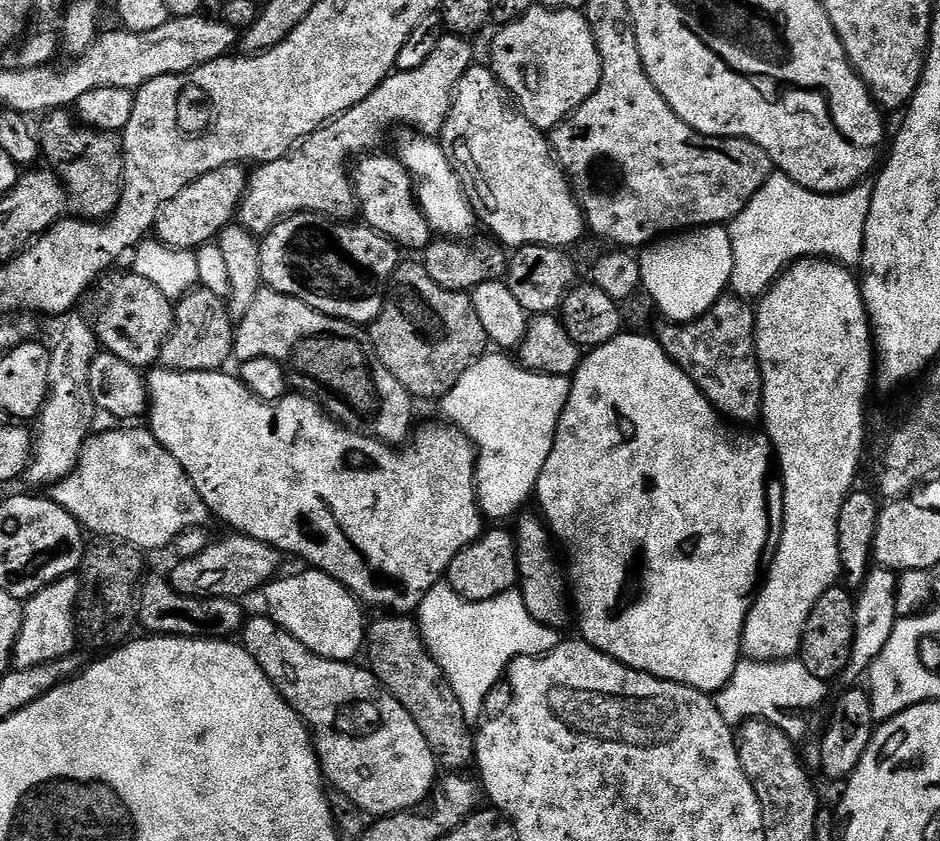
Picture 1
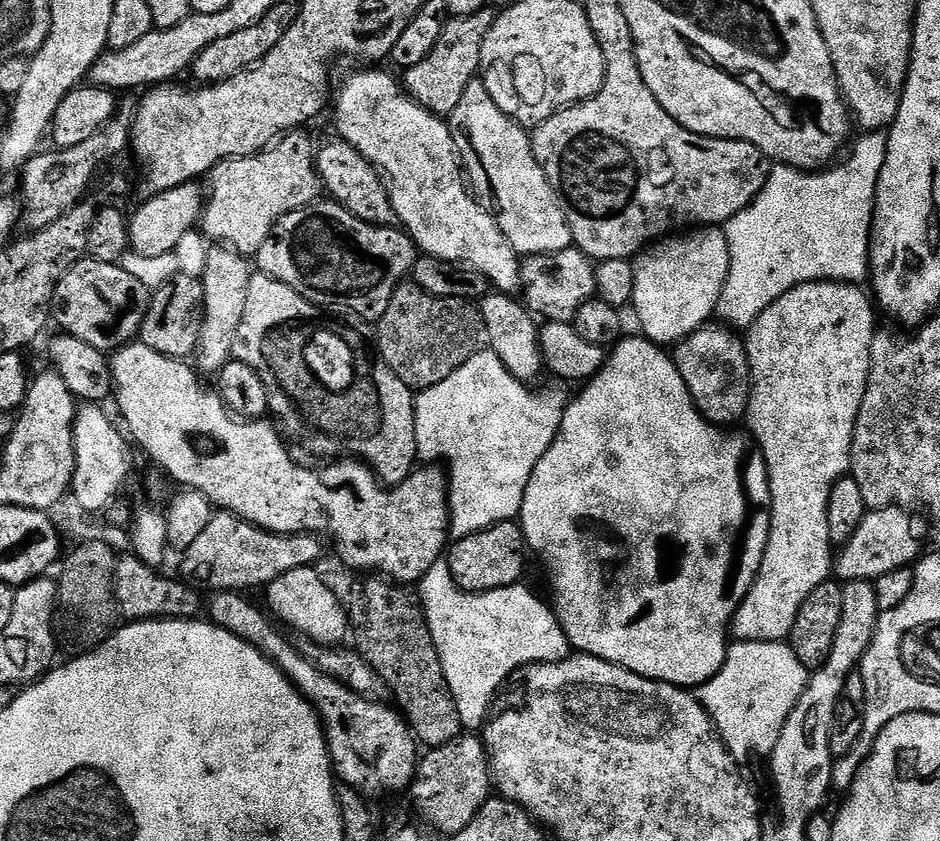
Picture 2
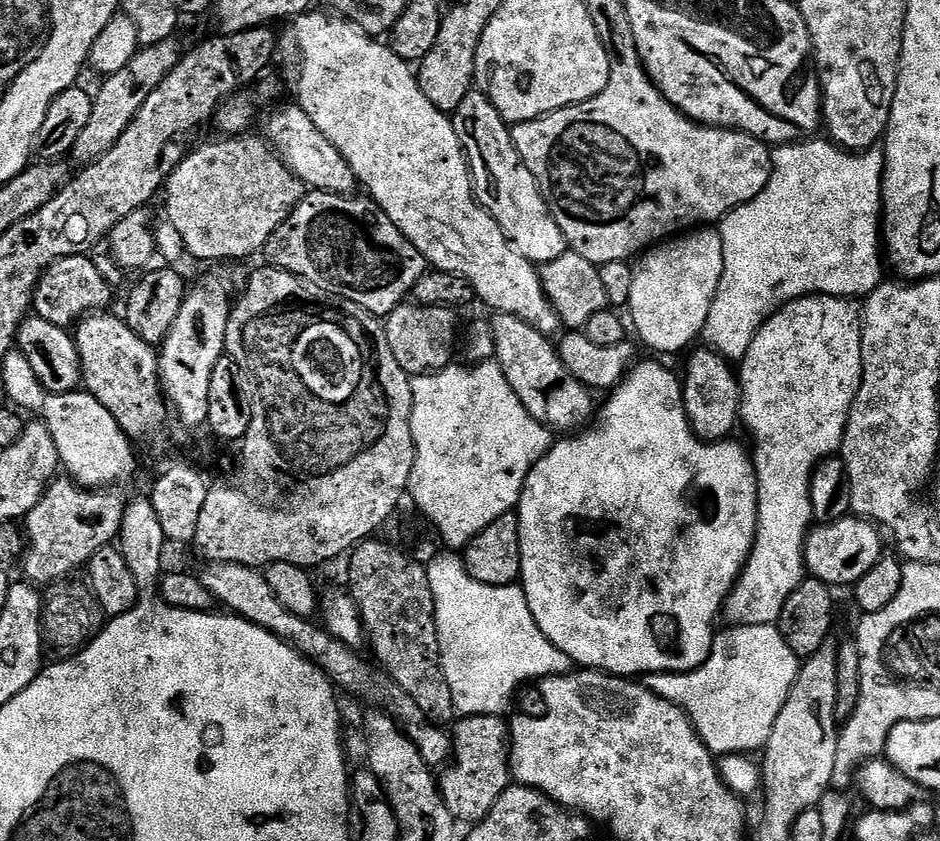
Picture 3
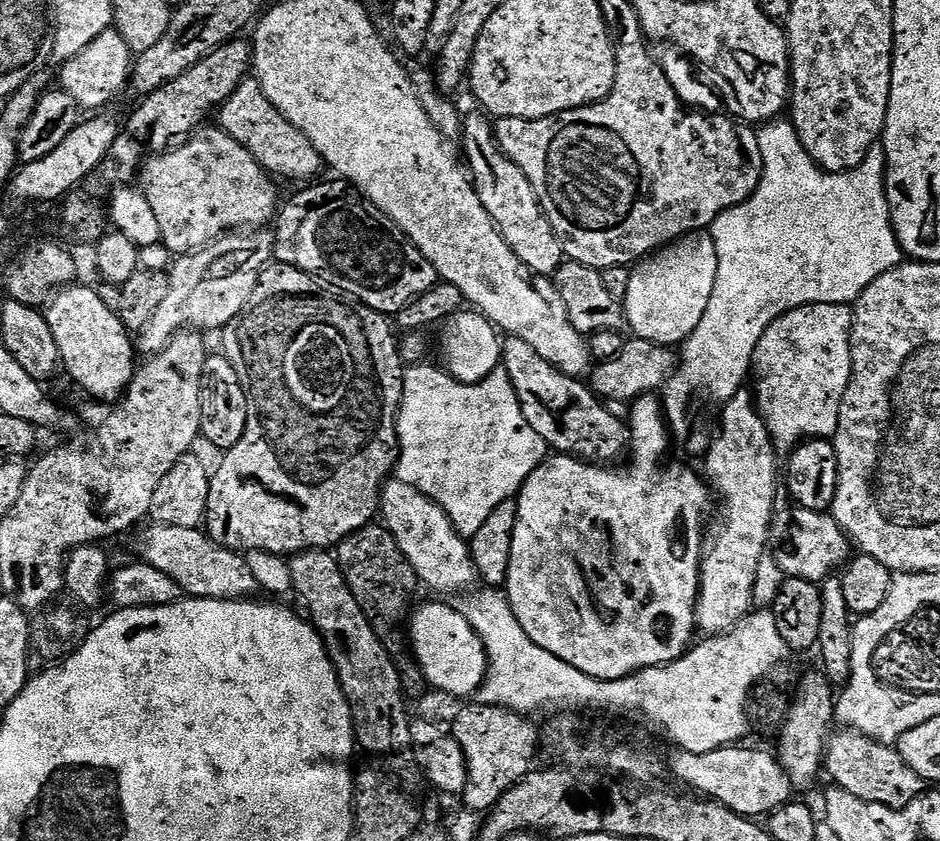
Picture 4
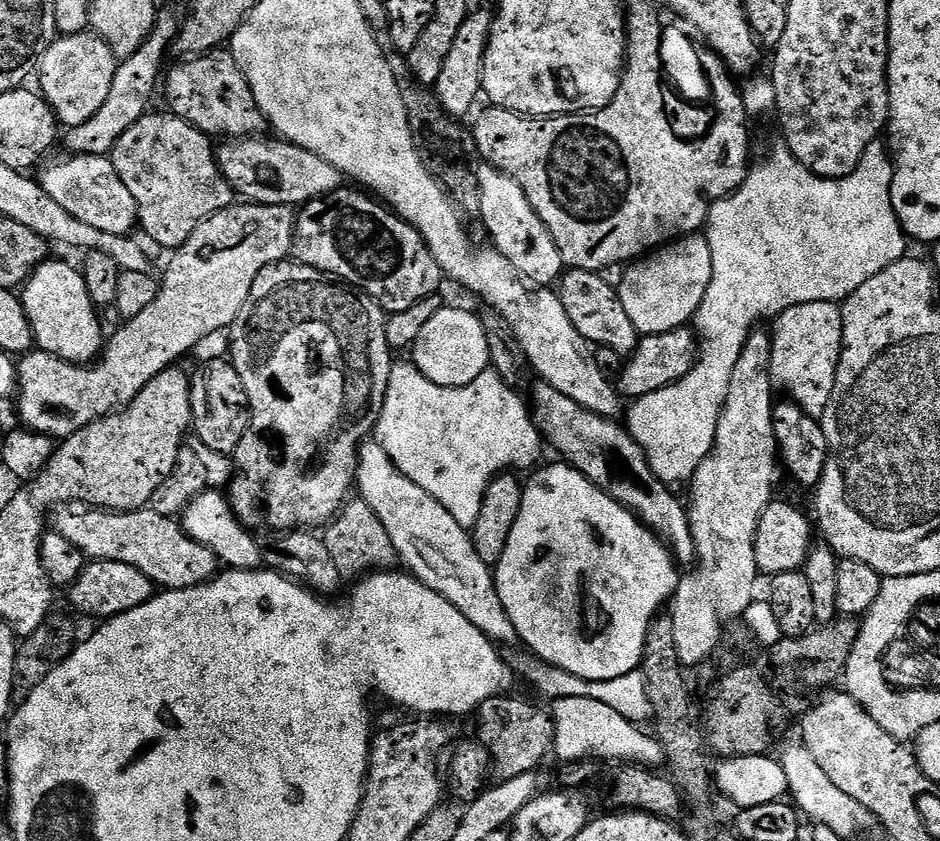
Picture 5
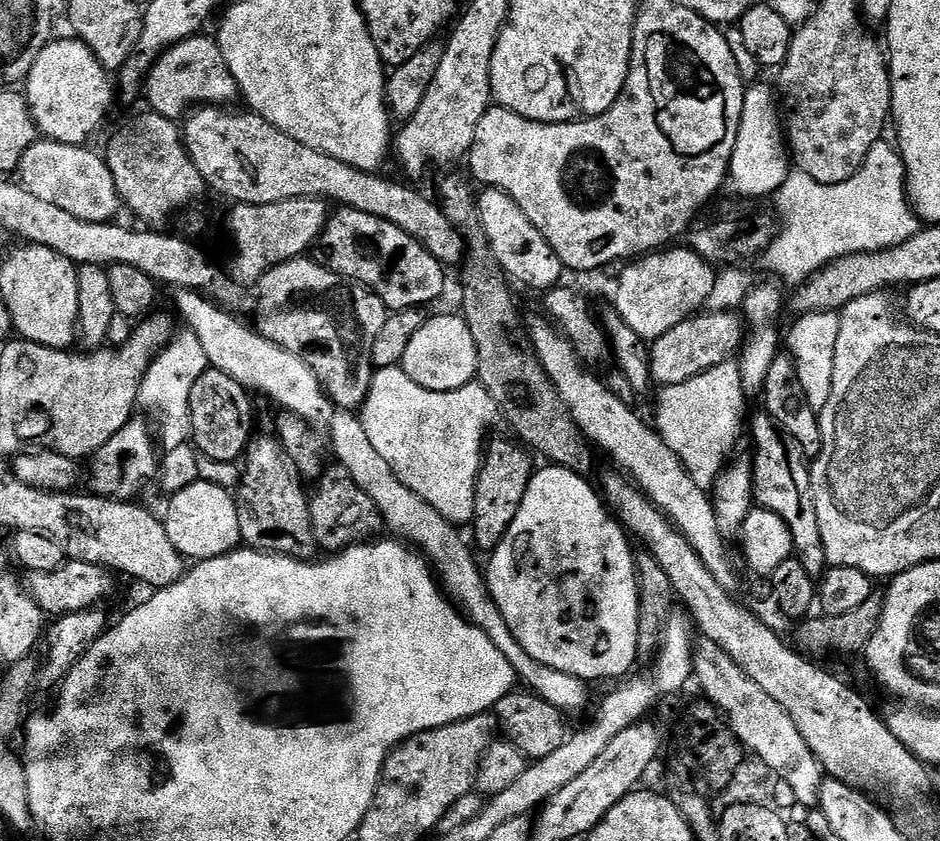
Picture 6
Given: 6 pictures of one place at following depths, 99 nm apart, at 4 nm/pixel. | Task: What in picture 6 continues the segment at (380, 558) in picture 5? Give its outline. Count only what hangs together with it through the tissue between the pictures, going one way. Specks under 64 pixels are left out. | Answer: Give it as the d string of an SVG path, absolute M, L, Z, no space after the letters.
M339 466L325 467L319 480L315 481L316 493L311 493L308 505L314 526L314 538L325 553L335 554L352 547L353 544L371 542L385 531L386 525L374 498L354 482L347 470Z

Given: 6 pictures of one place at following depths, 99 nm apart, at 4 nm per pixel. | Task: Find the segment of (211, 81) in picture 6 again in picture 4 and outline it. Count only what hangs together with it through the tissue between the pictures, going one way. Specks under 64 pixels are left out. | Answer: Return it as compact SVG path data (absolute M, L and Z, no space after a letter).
M245 78L240 83L238 90L234 90L224 104L220 105L219 116L219 128L230 134L234 142L246 146L246 150L254 154L254 158L264 167L264 171L273 177L286 176L292 180L308 182L316 178L311 176L318 175L320 168L325 167L323 158L318 154L318 150L314 150L310 138L306 138L306 134L302 134L298 126L294 126L273 106L255 78Z

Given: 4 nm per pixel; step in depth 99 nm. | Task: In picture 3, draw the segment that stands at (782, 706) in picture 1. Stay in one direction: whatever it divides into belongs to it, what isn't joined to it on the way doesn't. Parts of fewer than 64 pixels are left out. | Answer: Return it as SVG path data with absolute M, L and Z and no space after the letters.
M776 624L766 626L731 626L717 631L712 637L712 649L702 666L689 672L658 672L649 675L646 687L655 696L661 696L666 702L678 706L700 735L700 741L712 751L713 757L738 754L759 753L766 746L770 733L774 731L774 722L786 706L786 698L794 686L800 672L801 657L790 650L786 638L780 633Z

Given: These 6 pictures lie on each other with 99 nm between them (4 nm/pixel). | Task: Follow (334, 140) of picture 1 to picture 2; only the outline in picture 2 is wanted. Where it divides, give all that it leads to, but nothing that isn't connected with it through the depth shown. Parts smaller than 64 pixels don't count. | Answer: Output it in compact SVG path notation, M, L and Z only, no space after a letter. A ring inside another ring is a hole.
M485 10L478 14L449 19L448 24L438 38L438 46L434 46L434 50L430 50L430 54L426 54L426 58L423 62L418 62L418 66L407 69L403 73L402 87L404 91L412 99L419 102L426 111L433 112L435 116L447 118L452 115L454 106L458 106L458 102L462 102L462 94L466 94L466 86L471 80L477 79L480 72L482 42L486 42L486 34L490 30L494 19L493 13L490 13L491 11ZM293 130L265 151L257 152L254 156L235 156L229 160L220 160L212 167L206 177L208 188L206 184L204 211L199 222L199 227L209 241L232 248L245 258L255 257L266 238L270 238L273 226L283 216L321 199L322 185L316 169L317 145L312 144L311 138L302 133L303 131Z

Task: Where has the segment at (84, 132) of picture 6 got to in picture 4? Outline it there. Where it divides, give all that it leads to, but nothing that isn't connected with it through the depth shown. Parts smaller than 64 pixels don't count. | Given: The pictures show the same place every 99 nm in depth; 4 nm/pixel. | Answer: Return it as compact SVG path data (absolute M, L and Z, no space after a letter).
M113 26L98 34L98 38L94 38L94 42L90 42L90 46L86 46L73 60L65 60L59 65L59 87L66 94L70 94L70 98L74 98L74 102L79 104L81 109L104 110L107 109L104 107L129 85L133 63L134 54L130 46L126 46L126 38L122 38L122 34L118 34L118 30Z

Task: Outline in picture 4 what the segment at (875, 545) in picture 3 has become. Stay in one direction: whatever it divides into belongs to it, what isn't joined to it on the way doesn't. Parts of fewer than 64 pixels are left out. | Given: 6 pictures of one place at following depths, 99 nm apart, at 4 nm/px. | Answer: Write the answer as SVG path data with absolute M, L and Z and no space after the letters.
M799 506L793 509L788 541L784 548L774 552L774 558L779 562L785 577L802 578L812 584L820 584L843 569L853 555L854 545L842 530L842 526L838 526L836 519L828 512L815 512Z

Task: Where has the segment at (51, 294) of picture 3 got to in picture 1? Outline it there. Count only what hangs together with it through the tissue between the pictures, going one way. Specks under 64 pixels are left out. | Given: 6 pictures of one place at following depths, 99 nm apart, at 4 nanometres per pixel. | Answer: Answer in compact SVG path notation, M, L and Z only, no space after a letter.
M117 270L109 271L100 277L98 289L100 288L100 313L94 319L97 341L102 345L103 351L122 358L122 362L130 362L130 366L141 370L148 370L160 359L160 351L166 342L166 338L172 333L172 327L176 321L176 310L173 301L154 286L146 278L139 276L134 270L120 273Z

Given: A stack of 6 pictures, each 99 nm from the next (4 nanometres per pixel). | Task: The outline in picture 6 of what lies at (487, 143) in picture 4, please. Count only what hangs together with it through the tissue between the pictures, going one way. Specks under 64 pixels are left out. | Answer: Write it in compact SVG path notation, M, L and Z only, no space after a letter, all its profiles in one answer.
M497 188L481 191L478 203L484 232L488 235L488 244L491 245L492 253L496 255L501 269L513 281L516 279L528 288L547 290L557 287L561 283L560 275L565 275L566 272L564 264L558 254L554 254L550 242L546 242L544 235L536 229L534 222L526 218L524 211L505 192L500 192Z

